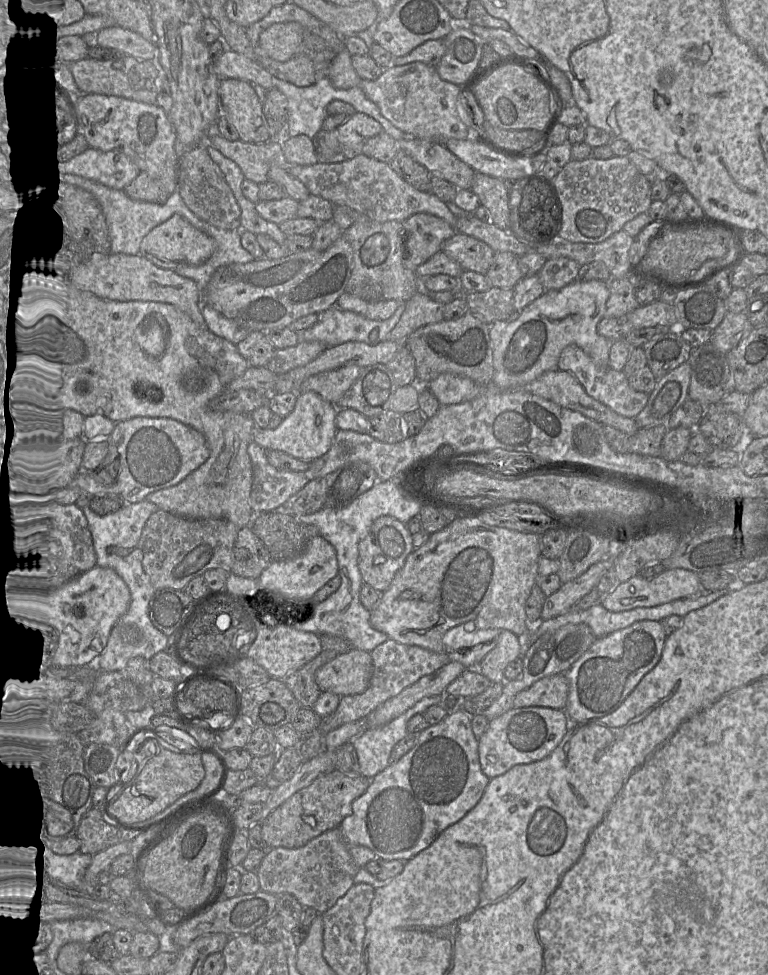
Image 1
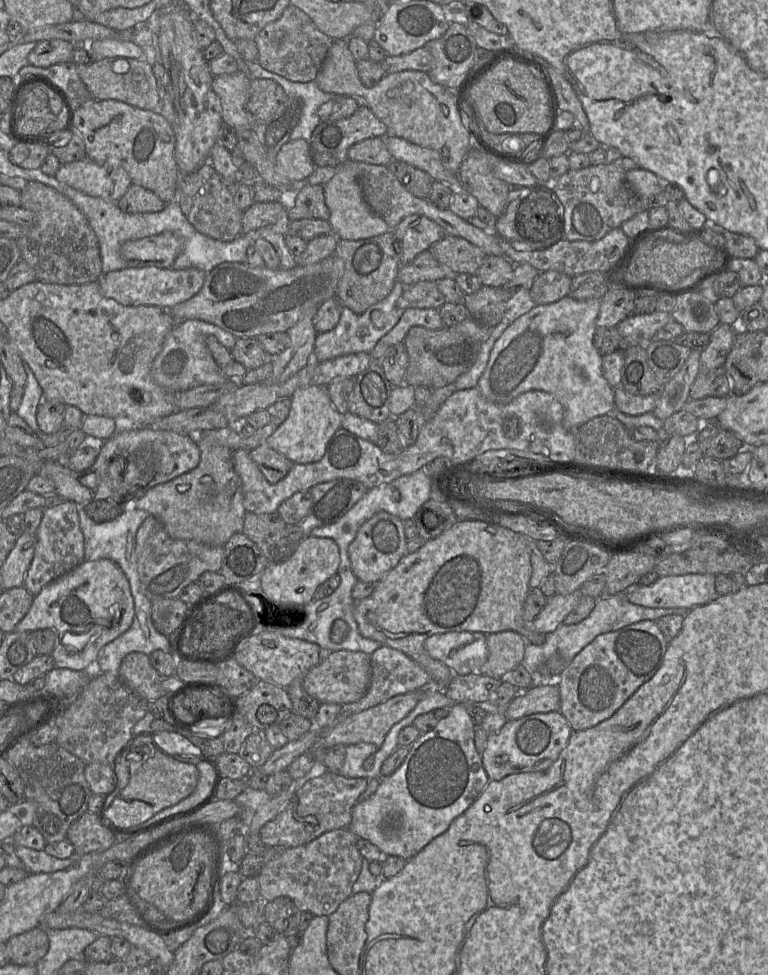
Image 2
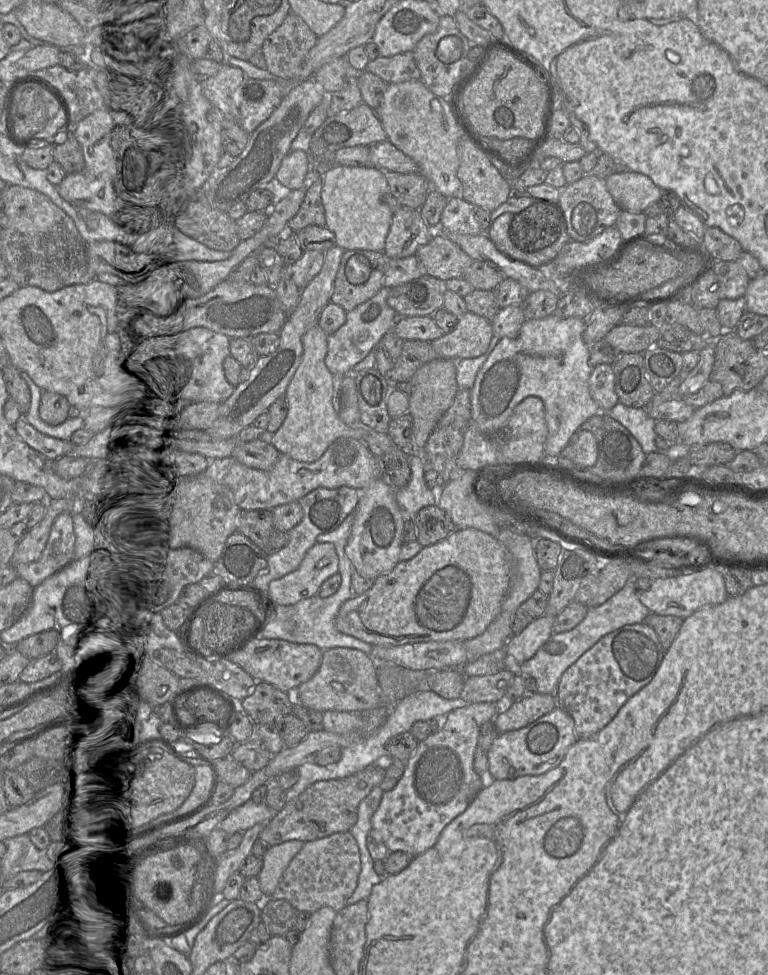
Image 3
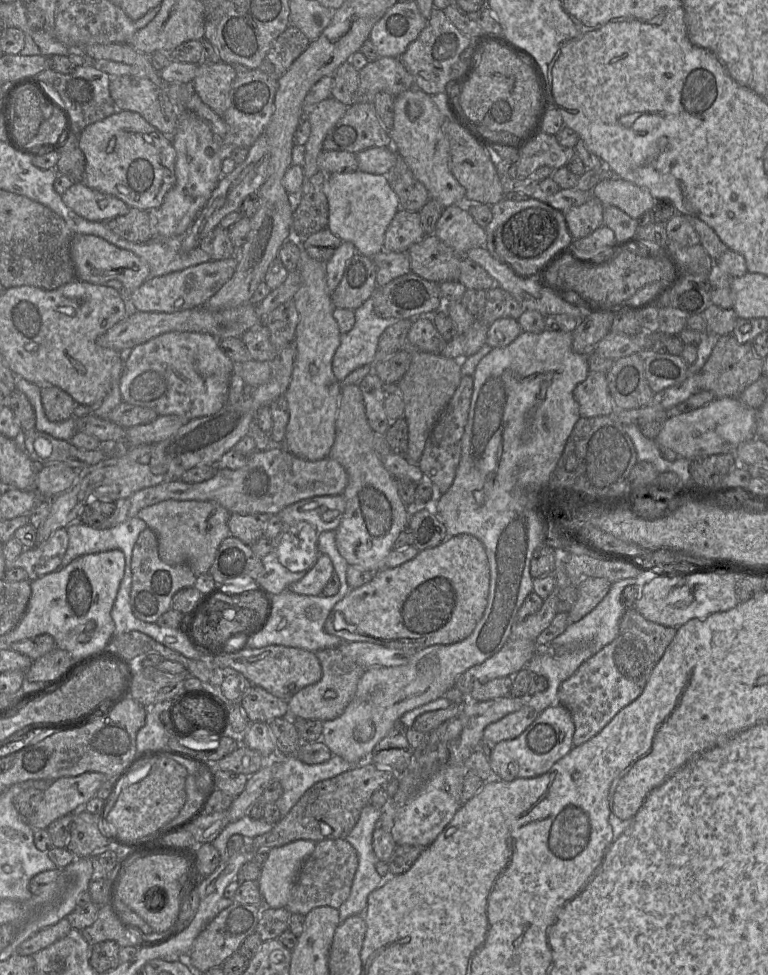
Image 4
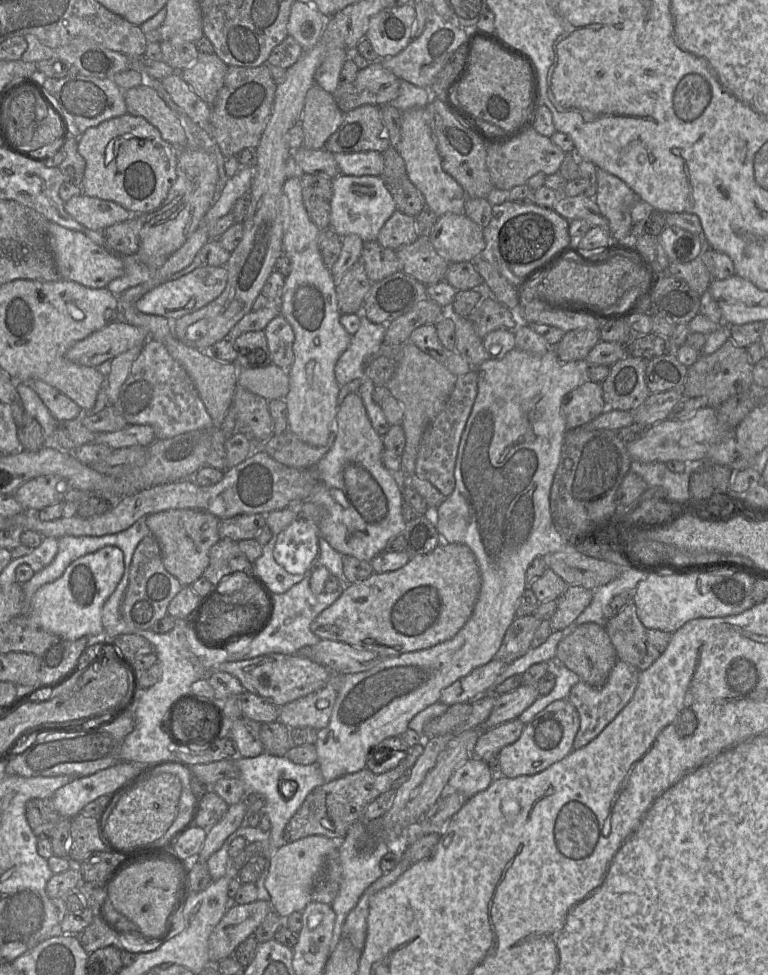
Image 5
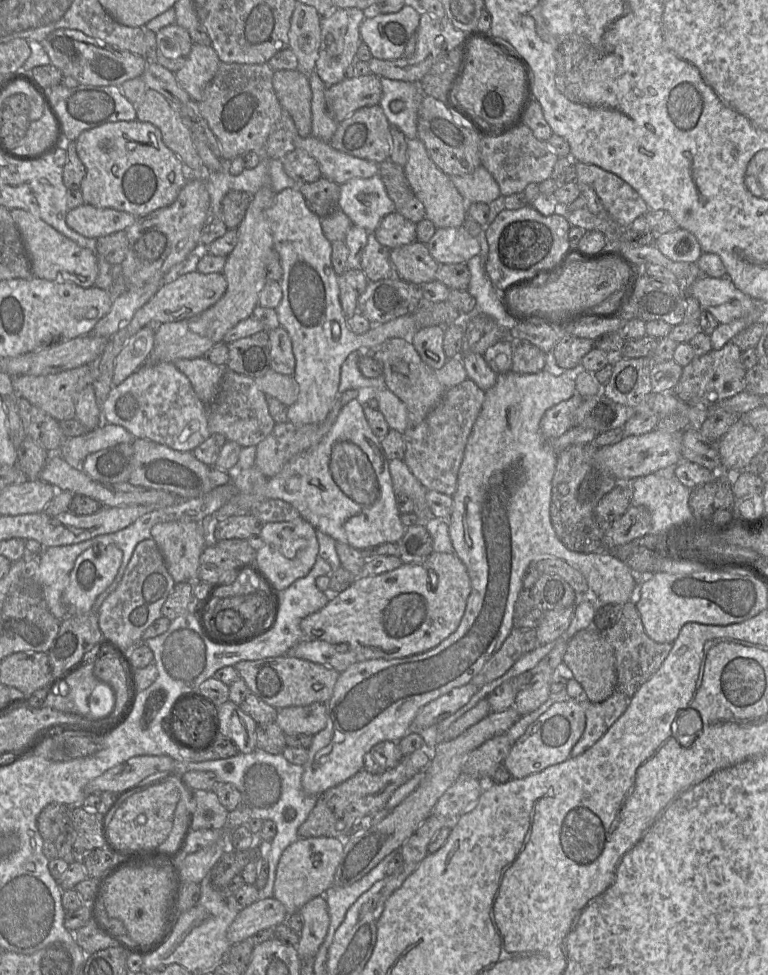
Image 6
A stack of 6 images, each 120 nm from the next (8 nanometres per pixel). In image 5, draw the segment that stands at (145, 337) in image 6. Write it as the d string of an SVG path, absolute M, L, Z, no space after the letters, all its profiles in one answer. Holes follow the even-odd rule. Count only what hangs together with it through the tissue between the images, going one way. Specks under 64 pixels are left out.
M142 346L133 347L111 359L105 366L109 404L113 404L117 400L120 389L127 379L131 366L139 356L141 349Z

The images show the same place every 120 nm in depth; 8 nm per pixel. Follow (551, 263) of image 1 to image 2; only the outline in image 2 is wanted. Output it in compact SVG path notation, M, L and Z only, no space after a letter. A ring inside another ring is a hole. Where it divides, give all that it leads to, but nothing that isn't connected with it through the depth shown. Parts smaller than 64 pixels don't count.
M558 271L539 272L530 289L535 305L546 305L569 295L572 277Z

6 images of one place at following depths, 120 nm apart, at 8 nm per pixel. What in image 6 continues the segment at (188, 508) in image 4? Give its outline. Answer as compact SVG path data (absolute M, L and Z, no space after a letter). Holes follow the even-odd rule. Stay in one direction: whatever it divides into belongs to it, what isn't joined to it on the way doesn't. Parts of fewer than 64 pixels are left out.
M161 522L152 527L151 537L175 583L197 578L200 556L207 546L204 523Z

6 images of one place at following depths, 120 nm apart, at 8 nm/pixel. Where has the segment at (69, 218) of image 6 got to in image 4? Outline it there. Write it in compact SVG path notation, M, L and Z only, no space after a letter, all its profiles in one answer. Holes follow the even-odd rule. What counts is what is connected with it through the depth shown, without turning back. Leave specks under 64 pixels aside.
M83 182L73 183L61 197L67 207L89 221L107 222L130 209L119 198L89 188Z

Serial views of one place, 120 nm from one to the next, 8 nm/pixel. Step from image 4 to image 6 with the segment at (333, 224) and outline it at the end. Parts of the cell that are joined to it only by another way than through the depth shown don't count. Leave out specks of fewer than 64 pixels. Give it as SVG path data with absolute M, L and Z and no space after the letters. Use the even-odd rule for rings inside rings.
M378 175L341 184L338 209L349 217L352 225L368 233L376 230L383 217L396 211Z

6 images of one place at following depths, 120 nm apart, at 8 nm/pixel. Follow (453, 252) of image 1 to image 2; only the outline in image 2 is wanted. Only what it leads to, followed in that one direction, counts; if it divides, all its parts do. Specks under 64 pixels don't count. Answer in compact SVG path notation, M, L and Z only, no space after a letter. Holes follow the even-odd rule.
M445 235L428 251L441 264L455 274L476 274L486 254L469 241Z

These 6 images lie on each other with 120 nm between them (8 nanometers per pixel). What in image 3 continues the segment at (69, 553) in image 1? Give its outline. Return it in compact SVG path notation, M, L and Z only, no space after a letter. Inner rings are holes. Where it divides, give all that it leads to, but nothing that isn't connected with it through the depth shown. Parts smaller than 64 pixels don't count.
M64 512L56 517L41 557L35 562L16 568L19 577L32 587L37 587L76 560L76 545L73 515Z

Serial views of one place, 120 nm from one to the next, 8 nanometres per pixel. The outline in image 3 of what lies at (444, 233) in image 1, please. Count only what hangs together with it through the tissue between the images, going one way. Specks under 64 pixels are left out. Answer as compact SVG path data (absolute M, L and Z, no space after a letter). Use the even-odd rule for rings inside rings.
M400 207L392 217L392 223L386 237L384 253L390 259L401 259L416 254L420 246L427 244L434 234L423 220L420 210Z

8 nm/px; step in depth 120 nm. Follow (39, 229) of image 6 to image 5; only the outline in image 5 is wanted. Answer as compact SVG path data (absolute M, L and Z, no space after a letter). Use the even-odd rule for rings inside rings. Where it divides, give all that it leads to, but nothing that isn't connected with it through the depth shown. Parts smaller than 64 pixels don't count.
M51 222L48 226L48 241L61 279L74 281L89 288L105 288L109 282L125 273L124 264L118 255L106 247L97 245L79 231Z

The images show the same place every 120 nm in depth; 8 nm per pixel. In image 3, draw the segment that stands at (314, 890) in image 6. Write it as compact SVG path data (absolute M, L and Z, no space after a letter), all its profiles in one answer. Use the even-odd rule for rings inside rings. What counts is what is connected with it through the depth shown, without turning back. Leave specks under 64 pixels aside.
M289 840L269 847L262 859L262 869L257 876L264 899L270 898L274 893L284 871L304 843L300 840Z

